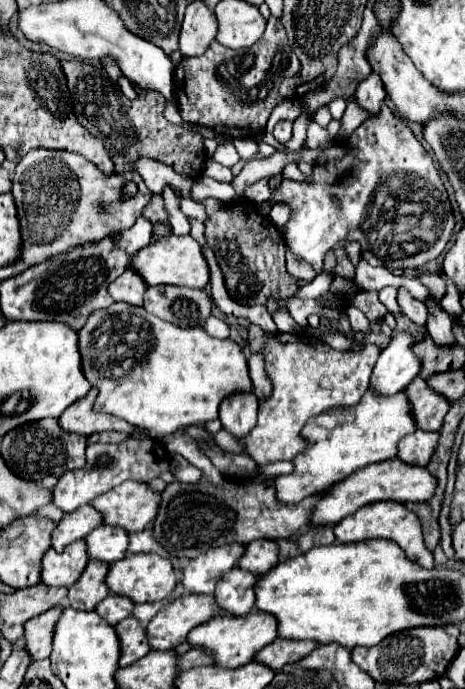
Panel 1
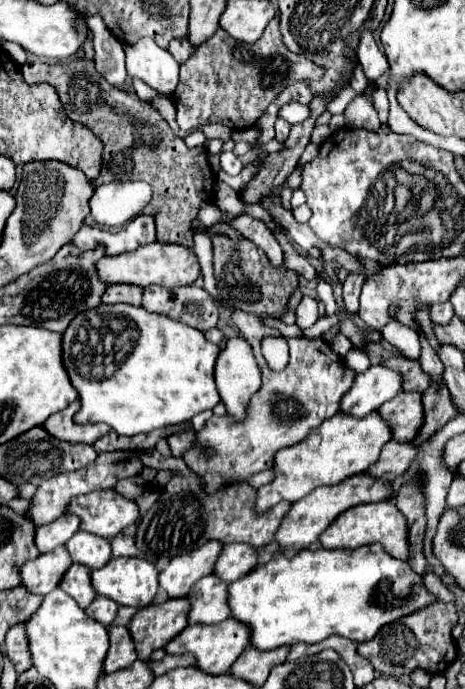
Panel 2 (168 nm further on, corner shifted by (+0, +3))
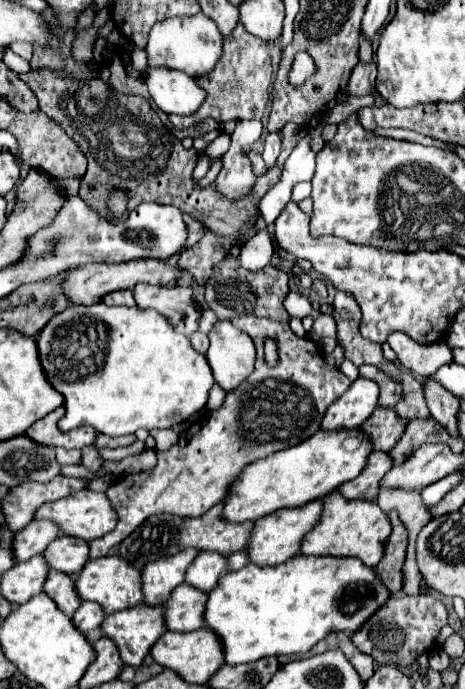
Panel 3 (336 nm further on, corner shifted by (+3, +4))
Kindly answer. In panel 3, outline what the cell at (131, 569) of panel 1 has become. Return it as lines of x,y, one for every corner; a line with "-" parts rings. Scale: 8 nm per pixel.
105,556
99,560
89,560
75,580
75,590
77,590
81,600
101,604
105,614
137,606
143,600
141,572
137,568
133,568
127,560
121,560
119,556

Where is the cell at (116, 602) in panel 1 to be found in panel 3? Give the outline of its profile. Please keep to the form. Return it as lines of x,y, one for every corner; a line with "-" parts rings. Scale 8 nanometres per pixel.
81,602
81,606
75,610
71,622
81,632
89,632
93,628
99,628
103,618
105,618
105,614
103,614
103,608
99,604
95,604
95,602

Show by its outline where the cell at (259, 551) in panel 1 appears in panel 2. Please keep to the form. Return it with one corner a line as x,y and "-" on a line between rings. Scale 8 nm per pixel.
226,545
216,561
214,575
226,583
232,583
244,577
254,565
258,565
258,553
252,545

